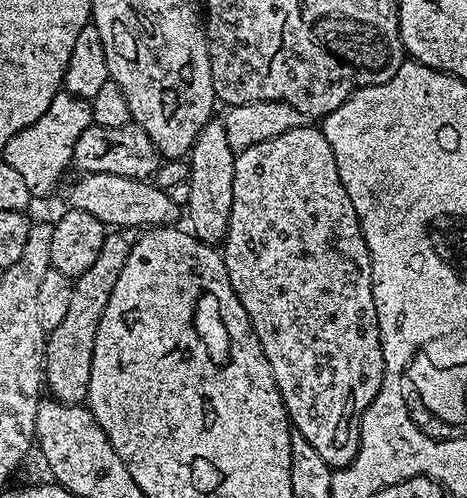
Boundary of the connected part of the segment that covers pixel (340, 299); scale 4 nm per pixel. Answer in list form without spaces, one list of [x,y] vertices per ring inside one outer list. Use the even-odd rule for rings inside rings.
[[[310,124],[291,128],[291,132],[283,132],[283,136],[275,136],[270,142],[255,144],[251,148],[240,151],[234,157],[235,180],[233,181],[233,203],[231,204],[231,220],[229,235],[223,243],[223,257],[227,276],[231,280],[231,288],[243,304],[249,317],[249,323],[257,334],[259,344],[271,364],[271,372],[275,376],[275,384],[281,393],[285,410],[289,414],[292,429],[298,430],[334,468],[351,464],[355,460],[355,452],[359,452],[361,439],[361,417],[366,408],[375,400],[385,375],[385,361],[381,347],[379,320],[375,312],[375,296],[371,280],[371,260],[365,237],[361,231],[361,221],[355,212],[355,204],[351,204],[351,196],[347,196],[347,188],[343,188],[343,180],[339,180],[339,168],[335,168],[335,156],[331,152],[331,144],[327,144],[325,135],[316,125]]]

